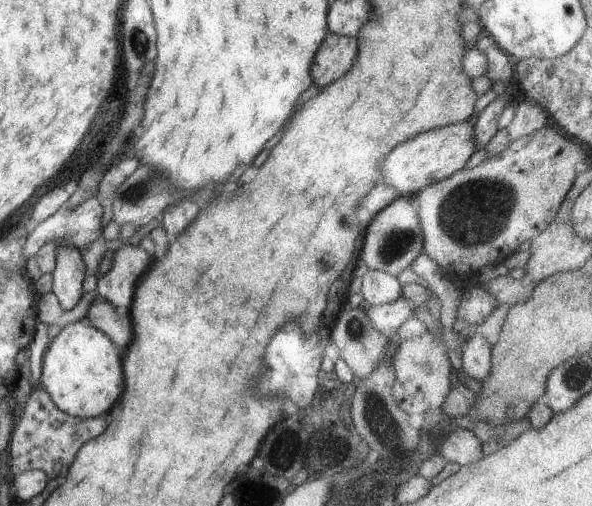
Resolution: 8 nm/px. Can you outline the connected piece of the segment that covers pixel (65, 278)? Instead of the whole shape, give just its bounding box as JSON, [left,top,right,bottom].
[52,245,87,311]

